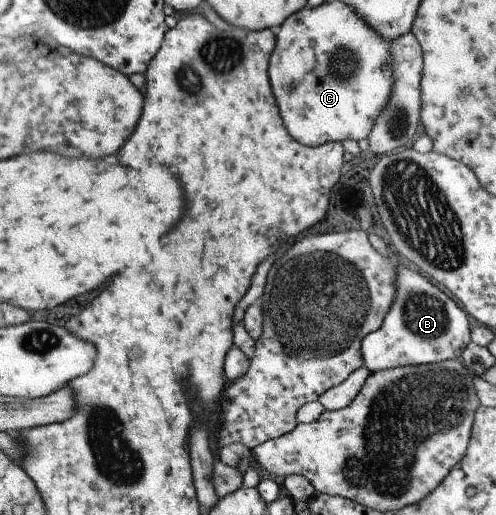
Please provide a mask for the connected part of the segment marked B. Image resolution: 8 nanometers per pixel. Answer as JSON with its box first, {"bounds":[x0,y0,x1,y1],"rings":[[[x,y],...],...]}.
{"bounds":[360,264,472,373],"rings":[[[399,264],[398,287],[394,303],[381,328],[369,333],[360,346],[364,367],[369,373],[459,359],[472,341],[469,316],[447,291],[437,288],[412,266]]]}

